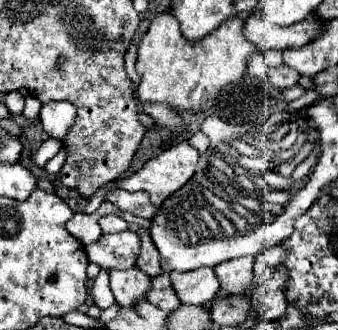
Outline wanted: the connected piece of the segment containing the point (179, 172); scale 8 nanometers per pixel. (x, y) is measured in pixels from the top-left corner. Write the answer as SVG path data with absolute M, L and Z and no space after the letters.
M182 141L146 161L132 177L120 181L120 187L128 191L148 191L152 203L160 207L166 197L194 175L198 157L200 153L188 141Z

